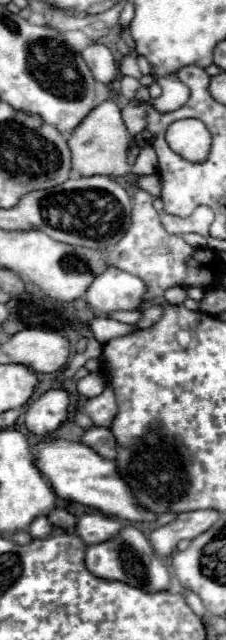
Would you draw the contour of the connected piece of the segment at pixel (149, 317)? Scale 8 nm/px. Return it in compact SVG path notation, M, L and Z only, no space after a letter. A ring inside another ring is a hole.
M161 305L150 306L142 309L142 318L134 325L136 328L148 328L157 322L163 314Z

